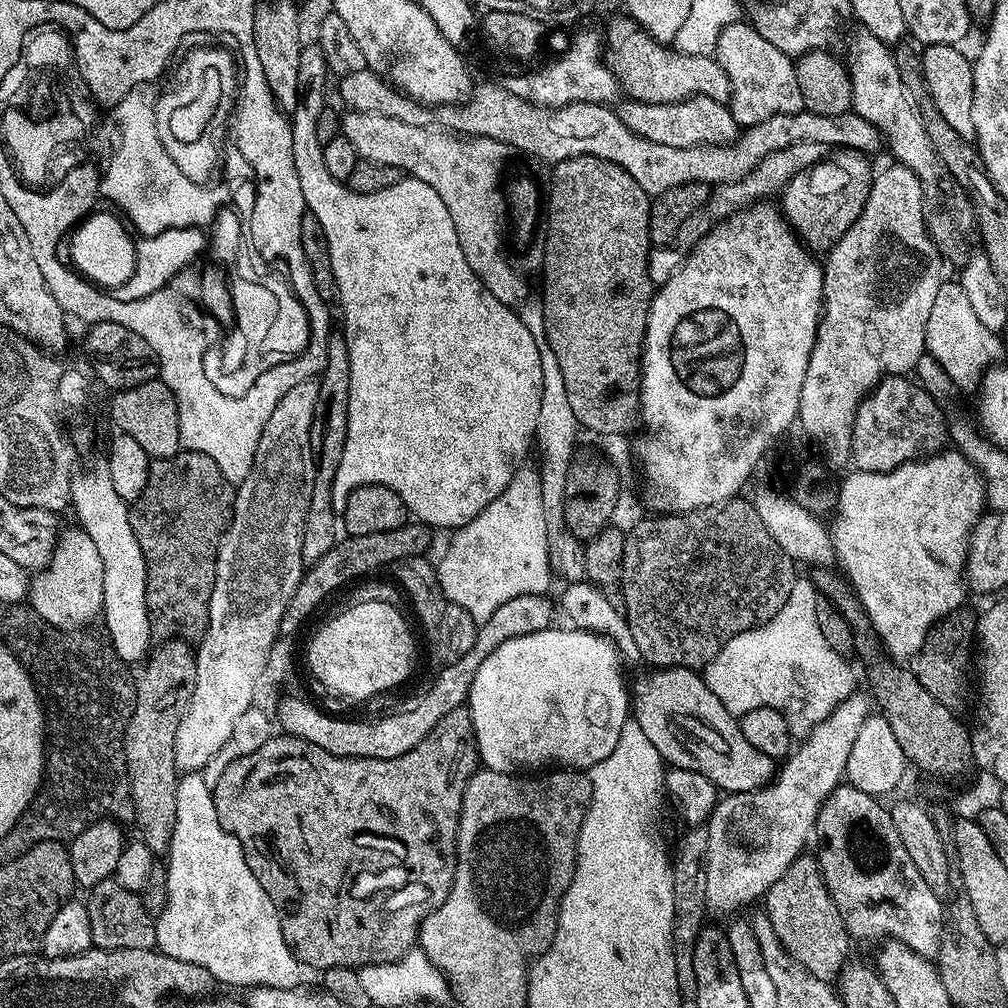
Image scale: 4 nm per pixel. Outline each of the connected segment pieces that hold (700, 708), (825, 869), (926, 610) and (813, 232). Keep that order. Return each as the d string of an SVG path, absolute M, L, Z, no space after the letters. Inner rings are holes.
M690 668L648 670L645 676L637 678L636 685L631 685L630 712L642 726L646 738L650 738L650 742L658 749L658 754L662 754L665 765L701 772L721 793L758 790L771 784L777 775L777 761L758 750L758 746L750 746L750 742L746 742L746 734L742 734L739 719L732 716L730 710L722 706L722 702L718 702L714 690L710 690L699 671Z
M847 782L841 783L824 799L814 829L815 839L820 839L818 859L824 885L834 906L838 906L853 941L876 940L882 936L900 941L920 956L935 957L944 936L945 905L941 897L926 886L922 874L918 874L918 866L914 866L910 854L906 854L906 846L902 846L902 838L898 838L898 830L894 830L891 811L880 804L883 803L877 797Z
M941 450L939 452L934 452L930 456L923 457L919 460L908 460L902 466L898 466L894 470L889 472L857 472L855 470L849 471L849 476L845 478L841 484L838 484L838 491L836 493L836 511L830 520L830 533L832 535L832 548L836 552L836 560L838 561L839 567L842 569L843 575L846 577L849 584L852 585L852 591L856 593L856 599L859 600L860 604L864 607L864 613L870 618L870 622L877 636L880 638L880 642L883 651L887 653L889 657L900 658L896 656L908 656L907 658L915 657L916 653L919 652L920 648L926 642L928 633L936 627L937 624L943 621L945 616L950 616L955 613L957 608L965 607L966 600L964 600L964 592L966 593L966 565L968 562L968 541L972 539L972 531L976 523L980 521L981 516L984 515L986 511L986 489L984 486L984 478L980 475L980 472L974 467L973 464L968 461L967 458L959 452L959 450Z
M841 147L825 155L807 172L797 172L788 177L783 189L784 204L782 215L792 226L792 231L813 253L824 254L835 246L858 222L862 210L866 206L866 198L870 198L870 186L874 179L874 167L867 155L854 148Z

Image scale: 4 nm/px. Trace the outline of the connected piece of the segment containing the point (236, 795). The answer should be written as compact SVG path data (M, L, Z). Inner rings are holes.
M467 707L450 710L414 750L398 754L398 758L350 758L335 756L314 742L306 742L297 736L274 734L254 754L246 754L230 762L221 778L211 787L214 810L218 810L218 822L242 846L246 862L258 878L262 890L270 894L270 902L280 912L282 934L289 948L296 954L301 965L317 970L326 968L361 969L366 964L389 964L407 952L413 951L418 940L420 923L429 916L446 898L452 889L452 879L456 873L456 831L460 825L460 802L464 785L477 771L476 734L472 730L472 716Z

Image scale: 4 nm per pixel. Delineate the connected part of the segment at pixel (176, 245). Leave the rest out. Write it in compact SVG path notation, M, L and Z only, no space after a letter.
M100 185L93 193L92 203L98 206L120 206L122 204L122 228L124 234L132 236L132 238L142 238L140 240L140 256L138 256L138 268L132 274L130 283L132 286L140 286L140 289L129 291L126 299L131 303L140 303L142 300L151 299L152 296L159 295L159 292L167 291L171 287L175 279L190 278L191 276L206 277L213 273L214 265L210 262L212 258L212 241L213 233L217 231L218 226L210 226L210 222L204 224L188 224L186 232L178 233L174 239L164 240L161 236L156 238L146 238L146 234L142 232L140 224L134 220L134 216L130 214L129 203L123 202L118 198L102 198Z

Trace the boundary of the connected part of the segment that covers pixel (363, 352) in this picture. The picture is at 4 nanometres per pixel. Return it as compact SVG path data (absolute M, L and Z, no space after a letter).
M319 46L301 47L298 62L298 102L296 109L290 114L292 126L292 149L294 150L294 170L298 173L298 182L302 185L304 207L317 216L325 234L326 246L329 248L330 266L333 267L333 282L336 284L336 295L340 312L344 315L342 331L350 350L350 406L348 407L348 429L346 430L346 446L342 450L342 462L338 462L338 474L334 474L332 487L332 508L337 514L343 513L346 498L358 486L377 484L390 486L398 498L407 506L409 513L419 523L432 530L448 528L455 530L466 526L506 486L510 486L510 478L525 463L528 447L531 449L535 441L535 420L538 408L542 403L542 365L538 348L530 330L520 320L519 315L509 305L498 302L486 286L470 270L470 262L466 262L466 254L462 254L462 246L458 246L458 234L454 230L454 221L450 218L450 210L438 198L438 193L426 186L426 182L411 178L402 178L394 186L386 186L386 190L378 190L378 194L358 194L347 183L330 178L330 170L326 170L326 162L322 158L324 146L322 136L316 133L316 119L324 112L324 95L327 94L328 63Z

